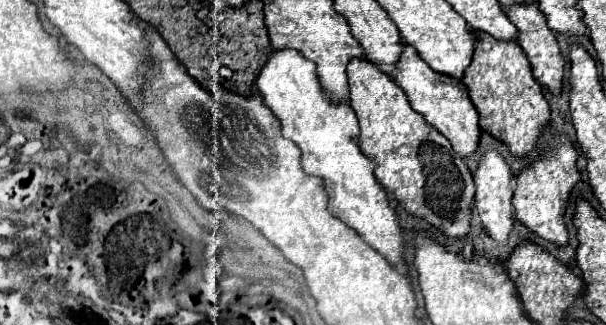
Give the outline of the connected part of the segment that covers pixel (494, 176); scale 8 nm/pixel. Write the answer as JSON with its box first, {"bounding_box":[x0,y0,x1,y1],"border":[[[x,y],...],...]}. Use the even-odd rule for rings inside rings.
{"bounding_box":[474,147,516,245],"border":[[[484,147],[480,149],[480,165],[474,171],[474,183],[476,183],[476,211],[488,231],[488,235],[504,245],[514,229],[516,217],[514,217],[514,207],[512,207],[512,197],[514,197],[514,189],[512,189],[512,173],[510,167],[504,163],[504,159],[500,157],[500,153],[492,147]]]}

